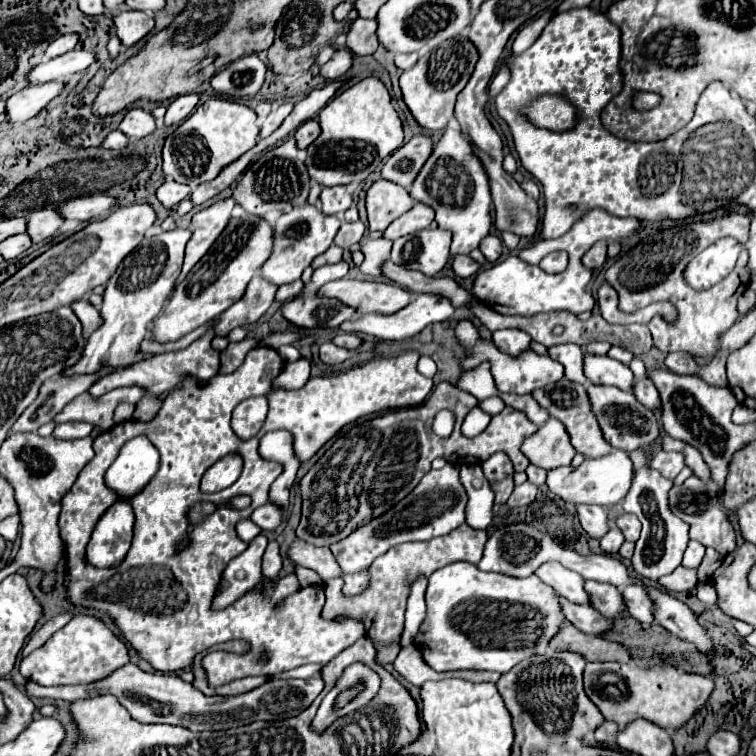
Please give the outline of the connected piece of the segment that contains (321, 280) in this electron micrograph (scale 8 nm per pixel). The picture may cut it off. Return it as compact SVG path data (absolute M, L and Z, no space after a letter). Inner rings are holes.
M345 261L317 269L311 281L303 287L303 291L281 307L283 317L299 329L315 329L315 327L337 329L353 315L353 311L343 307L337 299L319 297L317 291L329 281L343 279L347 275L347 269L349 267Z

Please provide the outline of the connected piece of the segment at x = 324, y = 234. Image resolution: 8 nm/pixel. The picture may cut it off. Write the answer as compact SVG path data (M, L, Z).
M303 205L295 207L291 213L285 213L277 223L275 223L275 245L273 245L273 255L265 261L261 267L261 275L275 283L275 285L285 285L291 281L297 281L301 273L311 265L311 261L325 253L331 245L341 227L339 217L335 215L323 215L317 207L313 205Z

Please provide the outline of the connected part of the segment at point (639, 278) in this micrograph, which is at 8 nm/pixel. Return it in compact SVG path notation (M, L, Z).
M725 215L713 221L697 221L697 223L679 223L675 227L667 227L661 231L655 243L639 243L633 251L621 255L607 271L605 279L619 293L619 309L633 313L641 307L647 307L657 301L669 301L677 309L675 321L665 321L661 315L655 315L649 321L649 329L653 335L653 343L663 353L669 351L691 351L693 355L713 357L717 353L717 335L727 331L739 317L737 313L737 297L743 289L747 289L749 271L747 271L747 251L739 253L735 269L717 285L707 291L693 291L683 283L685 265L699 255L703 249L713 245L717 239L733 237L739 243L747 241L751 217L747 215Z

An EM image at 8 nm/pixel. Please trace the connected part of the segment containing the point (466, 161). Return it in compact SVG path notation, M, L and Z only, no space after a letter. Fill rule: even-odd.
M447 127L441 141L435 145L433 155L429 157L429 163L421 169L421 175L417 177L417 183L411 187L411 197L427 203L435 209L435 221L441 229L447 229L453 233L451 253L471 253L475 247L479 247L481 239L491 229L491 215L489 215L489 183L487 175L473 155L471 143L461 135L459 129Z

